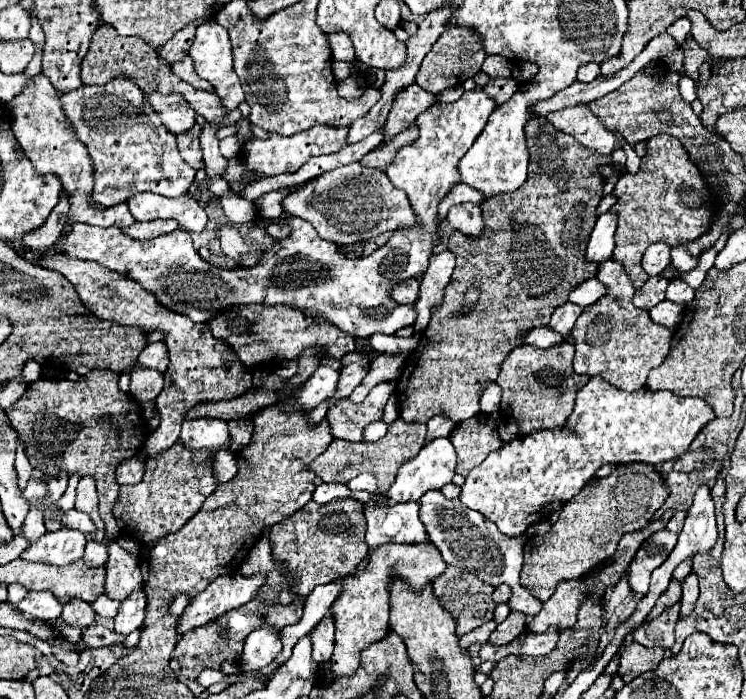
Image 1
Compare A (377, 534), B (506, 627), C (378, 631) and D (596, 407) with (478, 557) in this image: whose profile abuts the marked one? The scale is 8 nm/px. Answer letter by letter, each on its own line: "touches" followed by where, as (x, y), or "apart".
A: touches (422, 522)
B: touches (520, 611)
C: touches (438, 550)
D: touches (489, 519)

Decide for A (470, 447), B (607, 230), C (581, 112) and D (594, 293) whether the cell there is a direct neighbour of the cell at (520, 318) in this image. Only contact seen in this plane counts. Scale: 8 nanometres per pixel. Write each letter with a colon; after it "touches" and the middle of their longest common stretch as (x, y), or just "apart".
A: touches (467, 418)
B: touches (587, 244)
C: touches (575, 138)
D: touches (579, 283)

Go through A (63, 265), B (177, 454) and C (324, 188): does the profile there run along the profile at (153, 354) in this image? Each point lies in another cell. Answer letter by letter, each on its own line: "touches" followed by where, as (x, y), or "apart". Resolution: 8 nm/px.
A: touches (168, 355)
B: apart
C: apart

